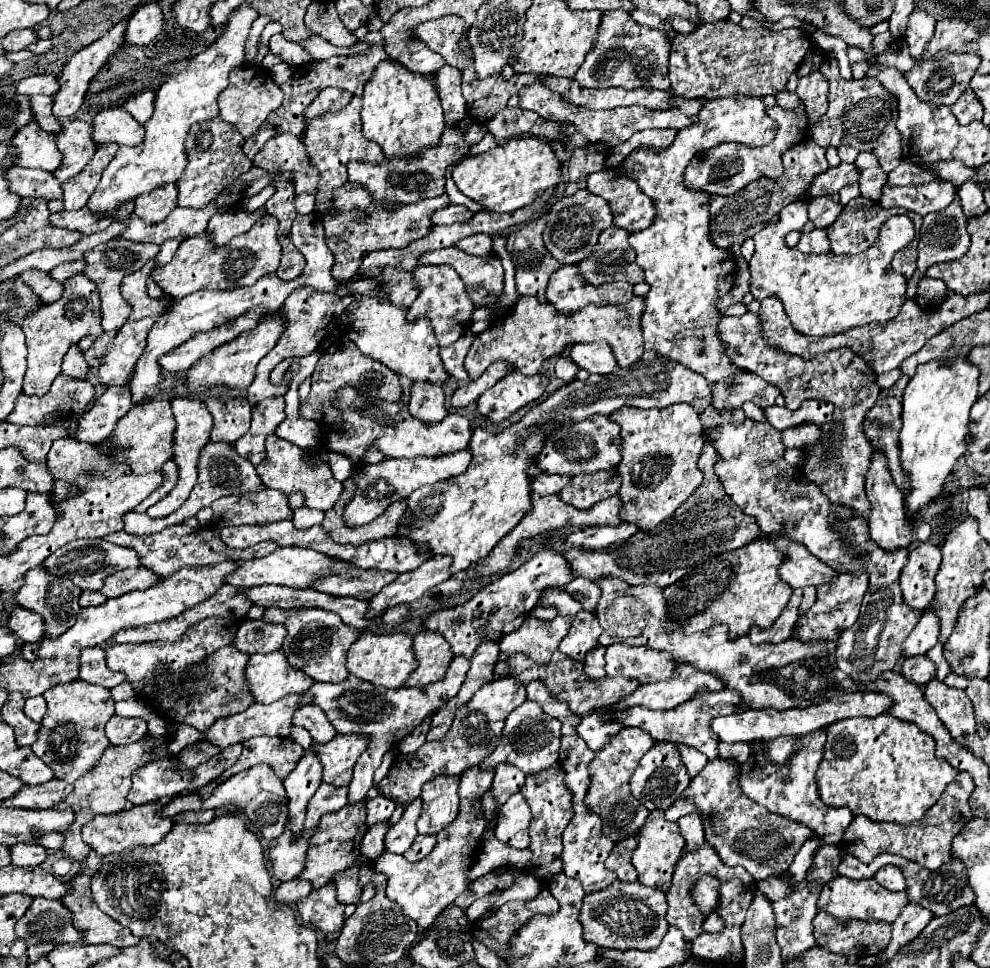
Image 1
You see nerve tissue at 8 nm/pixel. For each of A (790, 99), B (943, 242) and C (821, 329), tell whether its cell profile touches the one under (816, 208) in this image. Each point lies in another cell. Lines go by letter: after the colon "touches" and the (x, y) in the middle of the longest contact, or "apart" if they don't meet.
A: apart
B: apart
C: touches (807, 211)

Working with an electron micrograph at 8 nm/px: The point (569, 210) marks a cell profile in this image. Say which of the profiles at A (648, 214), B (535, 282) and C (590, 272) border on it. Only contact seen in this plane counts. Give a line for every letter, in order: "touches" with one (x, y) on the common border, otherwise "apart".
A: touches (606, 203)
B: touches (544, 242)
C: touches (596, 243)

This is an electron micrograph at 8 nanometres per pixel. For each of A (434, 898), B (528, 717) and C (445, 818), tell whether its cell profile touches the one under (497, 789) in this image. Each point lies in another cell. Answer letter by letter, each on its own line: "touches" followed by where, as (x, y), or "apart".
A: touches (492, 779)
B: touches (512, 765)
C: apart

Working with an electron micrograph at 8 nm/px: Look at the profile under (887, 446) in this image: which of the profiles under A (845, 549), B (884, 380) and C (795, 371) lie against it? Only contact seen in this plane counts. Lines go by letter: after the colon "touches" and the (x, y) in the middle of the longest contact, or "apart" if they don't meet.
A: apart
B: touches (894, 384)
C: touches (864, 420)

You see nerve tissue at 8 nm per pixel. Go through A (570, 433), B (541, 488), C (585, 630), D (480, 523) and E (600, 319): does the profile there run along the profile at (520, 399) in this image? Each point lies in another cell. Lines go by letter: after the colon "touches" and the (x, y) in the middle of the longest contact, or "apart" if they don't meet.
A: apart
B: apart
C: apart
D: touches (537, 400)
E: touches (526, 374)

